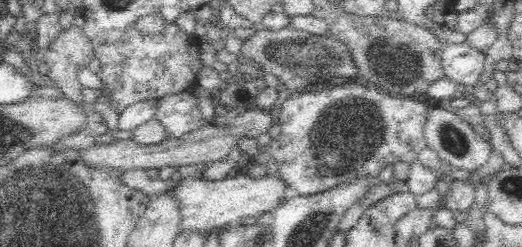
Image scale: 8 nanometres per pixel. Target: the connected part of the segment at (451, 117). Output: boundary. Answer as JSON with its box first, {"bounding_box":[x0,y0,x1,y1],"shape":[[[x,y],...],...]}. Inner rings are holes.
{"bounding_box":[423,107,492,173],"shape":[[[438,107],[430,110],[426,117],[423,132],[425,145],[434,148],[441,161],[446,161],[454,169],[463,169],[472,173],[485,165],[490,155],[492,155],[491,142],[486,141],[484,135],[480,136],[470,124],[448,109]]]}

